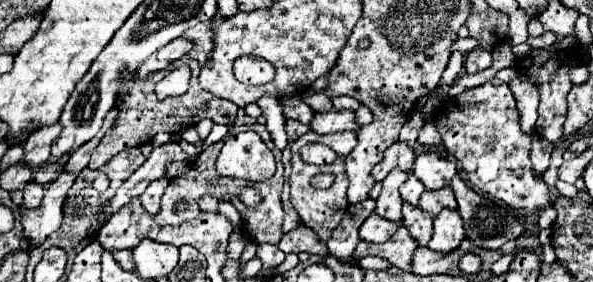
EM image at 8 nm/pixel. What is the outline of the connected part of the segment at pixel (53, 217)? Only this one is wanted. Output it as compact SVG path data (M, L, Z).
M61 173L55 183L51 183L45 191L45 197L37 209L29 209L21 213L21 225L25 239L29 241L29 251L39 247L53 231L61 225L61 207L69 187L73 185L75 175Z

